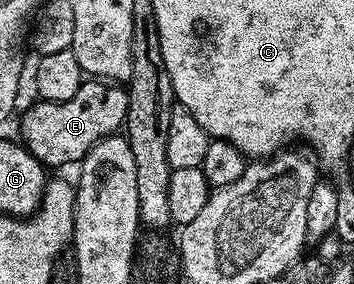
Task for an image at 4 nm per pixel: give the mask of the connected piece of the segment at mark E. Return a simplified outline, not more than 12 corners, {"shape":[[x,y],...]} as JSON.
{"shape":[[82,79],[38,99],[20,143],[46,169],[80,165],[124,129],[129,93]]}

